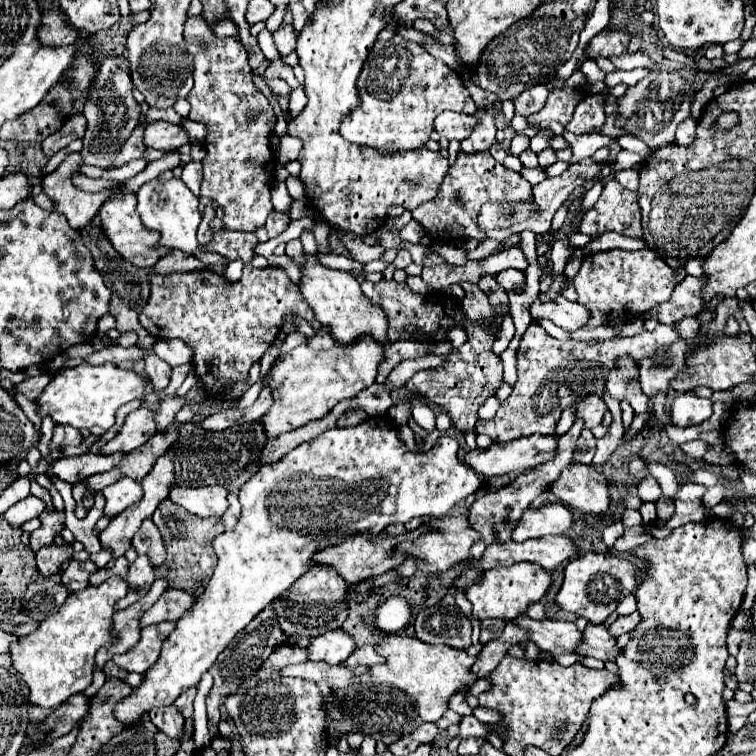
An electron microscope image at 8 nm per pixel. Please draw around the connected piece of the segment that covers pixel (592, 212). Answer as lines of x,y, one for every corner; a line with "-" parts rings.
615,179
607,181
601,199
589,211
585,211
579,231
589,237
599,237
605,231
615,231
619,235
639,239
643,233
637,199
637,191
625,189

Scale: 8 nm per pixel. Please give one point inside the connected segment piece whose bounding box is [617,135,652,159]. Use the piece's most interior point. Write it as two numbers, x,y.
628,142

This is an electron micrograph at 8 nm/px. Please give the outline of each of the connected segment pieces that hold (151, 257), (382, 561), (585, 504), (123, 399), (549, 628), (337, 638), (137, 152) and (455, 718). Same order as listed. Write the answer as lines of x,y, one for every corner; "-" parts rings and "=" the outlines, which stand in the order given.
133,193
125,195
123,199
117,197
117,195
111,195
111,197
103,203
103,207
101,207
101,211
99,211
101,223
103,223
103,229
105,229
105,233
107,233
109,241
111,241
111,245
115,247
115,251
117,251
119,255
123,255
123,259
127,259
129,263
133,263
135,267
153,267
153,265
155,265
165,253
169,253
169,251
163,249
163,247
157,247
157,249
155,249
159,237
157,237
155,231
149,231
149,229
145,229
145,227
141,225
141,219
139,219
139,215
137,215
137,211
135,211
135,203
137,203
137,199
135,199
=
381,533
381,535
373,537
373,539
369,539
367,535
349,535
341,545
331,545
331,547
325,547
325,549
317,551
317,555
313,559
319,565
331,565
331,567
335,567
337,573
347,583
359,583
363,579
381,575
387,569
399,567
409,557
409,555
393,555
393,545
397,545
397,539
391,539
385,533
=
575,463
565,467
555,481
555,497
581,513
593,513
599,517
611,515
609,481
589,465
=
81,363
73,369
65,369
63,373
55,375
51,383
45,387
43,395
37,399
39,415
51,415
55,423
67,423
75,429
111,429
115,425
115,413
121,405
141,399
149,379
145,375
135,373
133,369
121,369
113,363
105,365
87,365
=
517,617
515,623
525,627
531,633
531,641
539,649
553,653
555,657
563,655
563,653
571,653
577,657
577,661
585,659
583,655
577,653
577,647
581,645
581,639
583,639
583,633
577,629
575,623
549,621
549,619
547,621
535,621
529,617
=
327,631
325,635
319,635
311,639
309,643
309,659
311,661
325,661
329,665
341,665
353,651
355,643
349,633
341,631
=
141,103
141,123
133,129
131,137
125,141
125,145
121,147
117,159
115,159
115,167
131,161
131,159
141,159
143,157
143,151
145,151
145,145
143,145
143,133
145,133
145,127
149,125
145,121
145,113
149,111
149,105
147,103
=
448,709
443,716
436,722
436,725
439,727
439,729
447,729
451,725
459,724
462,720
462,717
452,711
451,709

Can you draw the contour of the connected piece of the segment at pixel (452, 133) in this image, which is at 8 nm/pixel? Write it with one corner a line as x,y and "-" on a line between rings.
443,111
435,119
435,131
449,141
451,139
457,139
457,141
467,139
471,135
471,127
473,127
471,115
457,115
453,111

